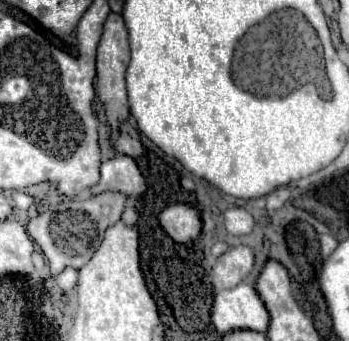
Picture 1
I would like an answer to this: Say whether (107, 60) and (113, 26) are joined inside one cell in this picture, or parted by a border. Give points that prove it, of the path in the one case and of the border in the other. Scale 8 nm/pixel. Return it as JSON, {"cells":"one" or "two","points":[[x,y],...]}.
{"cells":"one","points":[[106,42]]}

